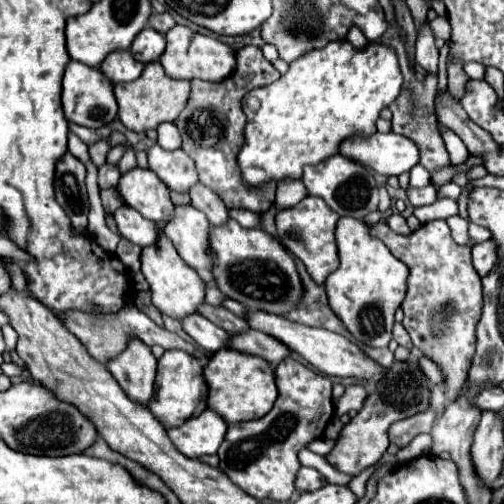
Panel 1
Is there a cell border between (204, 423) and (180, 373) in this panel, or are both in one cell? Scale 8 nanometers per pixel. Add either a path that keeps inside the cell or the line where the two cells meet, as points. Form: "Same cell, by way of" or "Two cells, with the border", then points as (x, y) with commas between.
Two cells, with the border (167, 430), (173, 429), (174, 427), (181, 427), (188, 419), (200, 415), (200, 413), (203, 413), (208, 408)

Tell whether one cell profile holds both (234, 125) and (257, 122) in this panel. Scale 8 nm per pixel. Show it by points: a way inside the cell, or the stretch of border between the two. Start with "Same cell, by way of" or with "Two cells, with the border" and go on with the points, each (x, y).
Two cells, with the border (242, 179), (237, 156), (241, 151), (241, 146), (244, 144), (244, 131), (248, 122), (242, 107), (243, 98), (254, 89), (271, 85), (281, 75)

